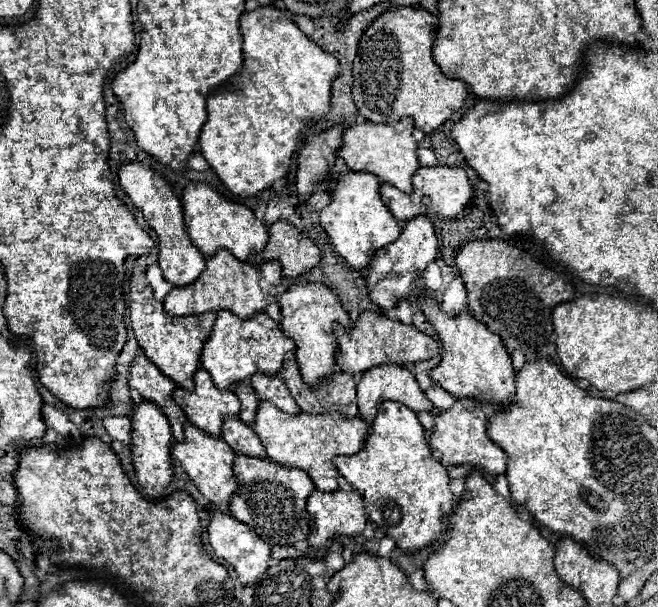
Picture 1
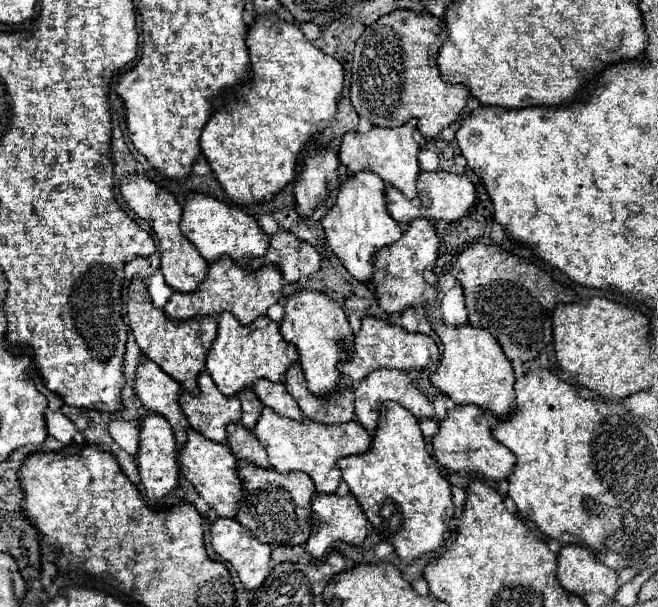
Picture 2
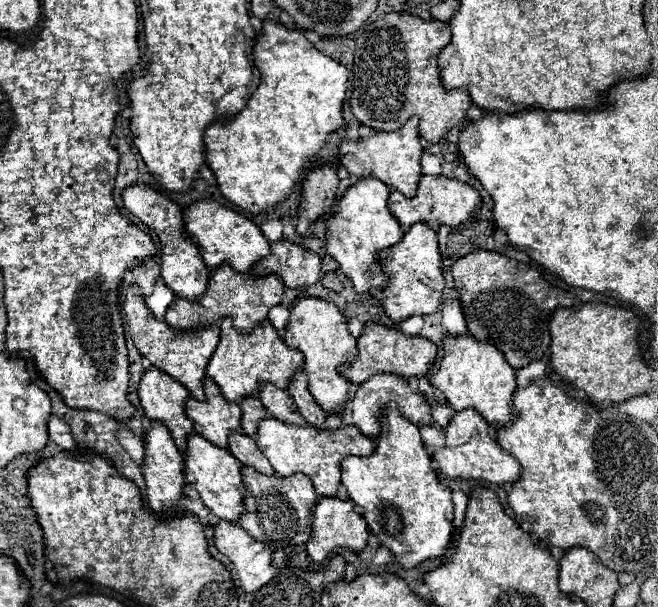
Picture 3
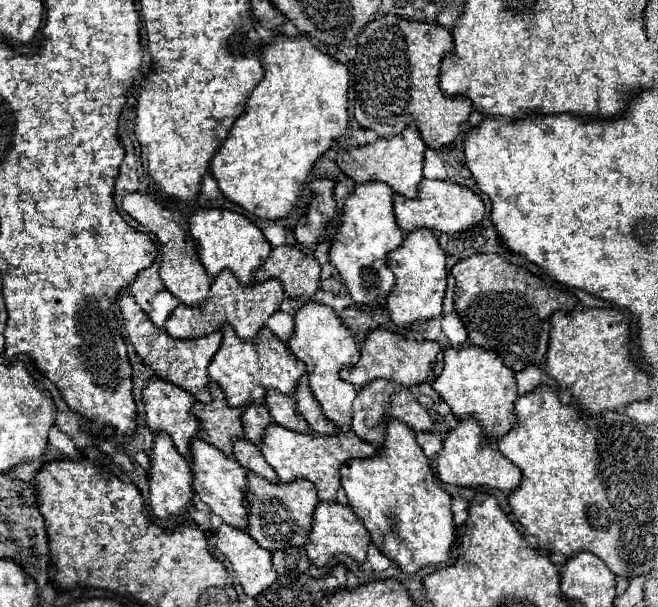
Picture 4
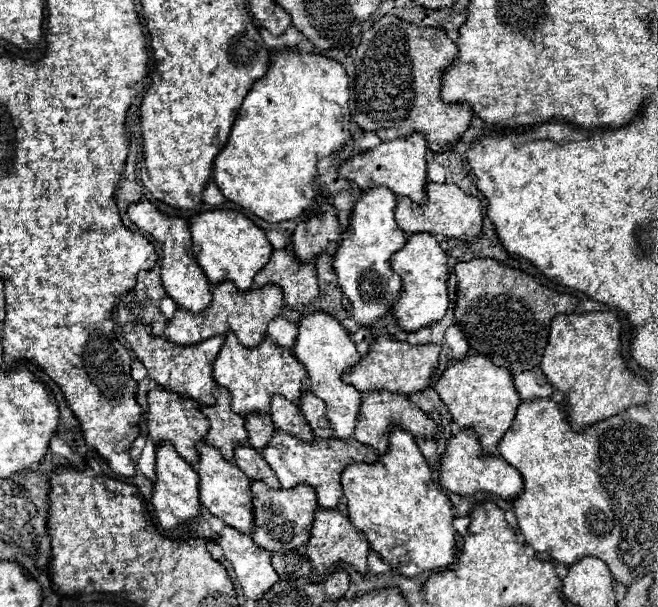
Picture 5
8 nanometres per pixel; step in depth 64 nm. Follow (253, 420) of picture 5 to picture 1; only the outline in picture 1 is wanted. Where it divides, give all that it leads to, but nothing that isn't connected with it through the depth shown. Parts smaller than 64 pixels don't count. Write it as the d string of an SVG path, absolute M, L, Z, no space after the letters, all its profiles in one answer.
M236 382L236 386L232 390L240 398L240 402L242 402L238 418L244 420L246 424L252 424L256 408L258 408L258 402L260 402L258 396L256 396L256 392L254 392L254 388L250 386L250 382Z

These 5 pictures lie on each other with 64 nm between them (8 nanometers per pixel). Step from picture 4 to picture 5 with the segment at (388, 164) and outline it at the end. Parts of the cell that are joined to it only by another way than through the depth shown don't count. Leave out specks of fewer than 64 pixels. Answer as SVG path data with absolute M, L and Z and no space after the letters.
M412 132L410 136L396 138L390 142L382 142L374 150L358 152L350 160L338 166L342 178L354 182L360 190L368 190L374 186L388 186L398 196L408 196L410 200L422 204L424 202L424 184L426 184L426 140L424 134Z

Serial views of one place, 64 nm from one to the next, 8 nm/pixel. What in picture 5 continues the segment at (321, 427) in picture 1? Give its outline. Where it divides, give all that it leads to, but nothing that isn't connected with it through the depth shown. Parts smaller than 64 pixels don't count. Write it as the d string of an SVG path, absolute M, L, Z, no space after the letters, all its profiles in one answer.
M274 430L272 438L268 440L268 446L262 450L262 456L270 464L270 468L276 472L282 488L294 488L306 482L312 488L316 488L320 508L338 508L340 496L342 496L340 474L344 466L354 464L354 462L376 462L378 452L374 448L368 448L366 444L360 444L354 438L348 438L348 440L314 438L312 442L304 442L296 436Z

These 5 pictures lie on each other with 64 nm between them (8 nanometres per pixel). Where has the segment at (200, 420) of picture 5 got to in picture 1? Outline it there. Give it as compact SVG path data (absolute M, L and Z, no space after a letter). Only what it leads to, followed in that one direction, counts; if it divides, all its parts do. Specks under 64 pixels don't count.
M144 354L134 356L134 360L130 362L128 384L130 388L136 388L142 394L142 398L160 406L160 410L170 422L174 440L180 442L184 438L184 422L188 418L184 418L184 412L172 400L172 392L176 384L170 378L164 378L160 370L150 360L146 360Z

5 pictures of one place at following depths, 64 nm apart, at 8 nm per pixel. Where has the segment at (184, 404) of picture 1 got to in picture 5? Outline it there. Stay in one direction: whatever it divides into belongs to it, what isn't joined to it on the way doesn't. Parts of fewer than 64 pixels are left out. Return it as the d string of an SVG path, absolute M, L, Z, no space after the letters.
M216 386L216 404L214 406L198 406L198 410L208 418L210 430L204 436L208 446L214 446L222 452L226 460L234 458L234 446L238 442L248 442L248 434L244 428L244 418L240 414L232 414L230 410L230 394L222 386Z

